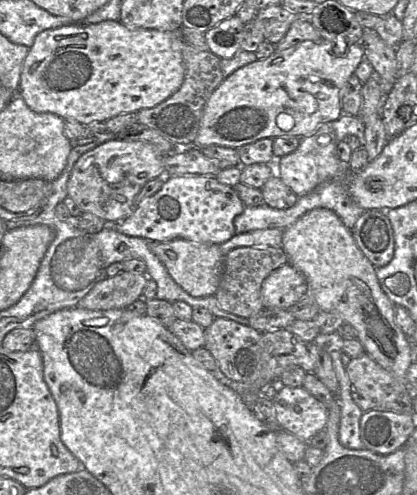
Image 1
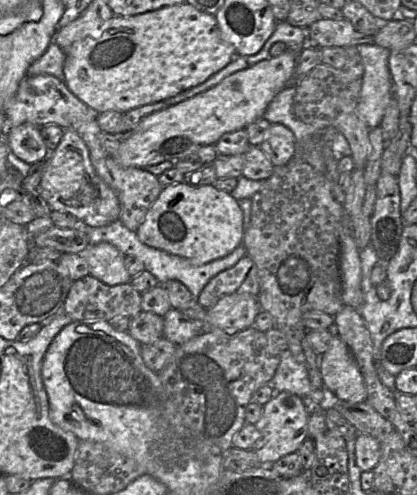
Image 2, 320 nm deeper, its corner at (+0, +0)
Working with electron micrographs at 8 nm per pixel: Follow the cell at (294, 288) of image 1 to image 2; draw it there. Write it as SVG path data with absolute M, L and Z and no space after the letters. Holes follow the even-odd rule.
M238 293L223 296L213 307L207 309L204 331L205 327L208 329L219 329L227 333L245 330L254 326L255 318L260 311L261 307L256 296Z

